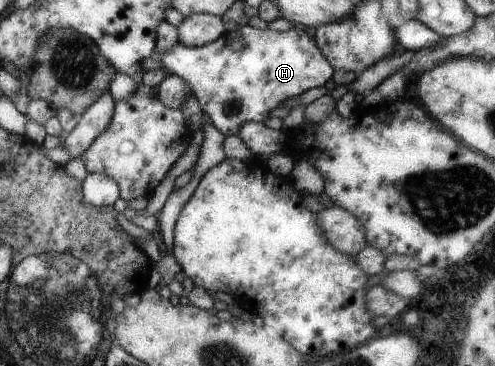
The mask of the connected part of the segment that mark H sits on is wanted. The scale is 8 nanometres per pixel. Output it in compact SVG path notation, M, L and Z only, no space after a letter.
M247 24L236 31L226 32L218 40L204 46L191 47L178 43L159 59L172 74L186 81L200 102L203 112L225 137L238 134L241 126L249 121L263 122L264 119L269 118L268 113L272 109L282 107L283 101L309 89L325 85L335 73L333 65L324 57L318 47L311 30L303 26L279 32Z

